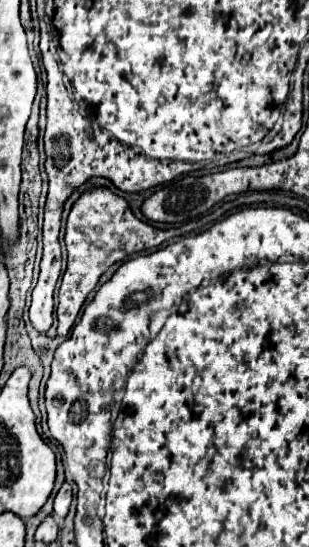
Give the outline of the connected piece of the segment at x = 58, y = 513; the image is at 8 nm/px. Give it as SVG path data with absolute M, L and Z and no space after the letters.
M64 482L54 498L54 516L64 520L68 510L70 510L70 502L72 502L72 488L70 488L70 484Z

